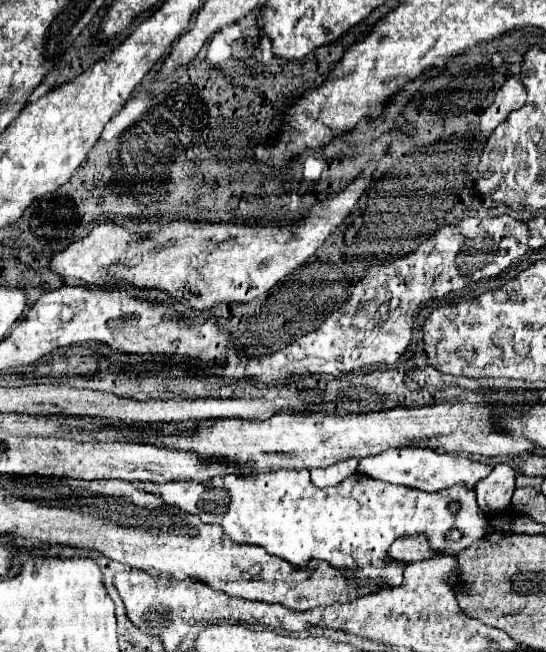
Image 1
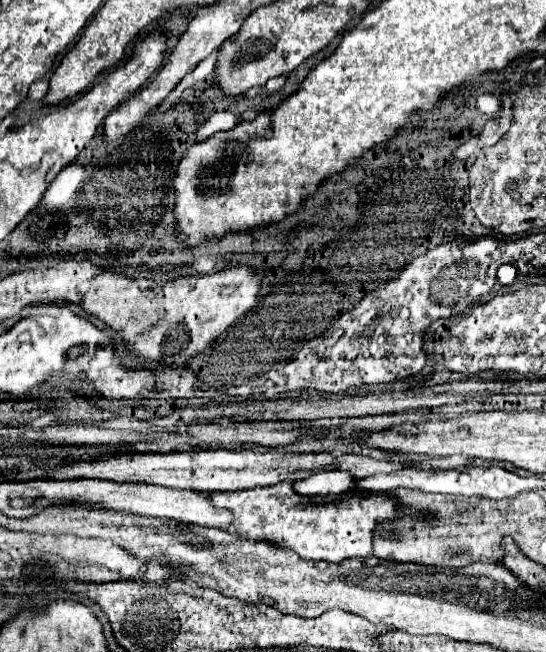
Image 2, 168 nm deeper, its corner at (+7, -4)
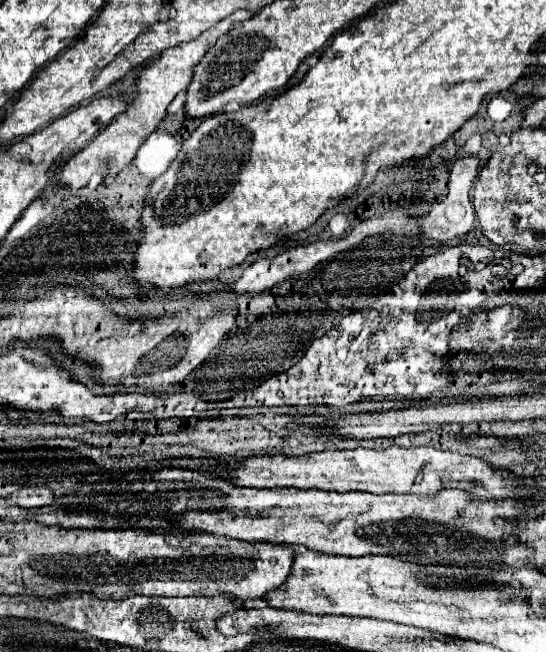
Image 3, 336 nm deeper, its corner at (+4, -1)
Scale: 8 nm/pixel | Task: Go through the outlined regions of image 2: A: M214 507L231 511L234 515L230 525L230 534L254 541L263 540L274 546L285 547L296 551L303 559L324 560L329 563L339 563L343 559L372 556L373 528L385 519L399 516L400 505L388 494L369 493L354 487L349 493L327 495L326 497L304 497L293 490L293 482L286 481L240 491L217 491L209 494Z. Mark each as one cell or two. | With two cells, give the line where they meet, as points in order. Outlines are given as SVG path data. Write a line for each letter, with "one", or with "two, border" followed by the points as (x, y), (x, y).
A: one

